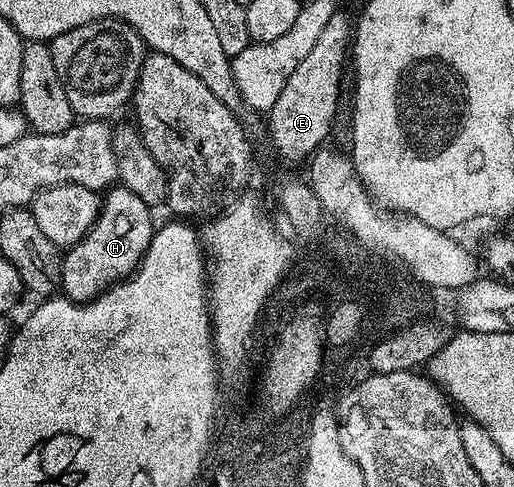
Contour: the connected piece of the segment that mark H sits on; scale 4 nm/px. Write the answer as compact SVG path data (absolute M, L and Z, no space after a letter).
M122 185L112 186L102 196L99 216L89 233L85 233L85 237L81 237L81 241L77 241L72 247L66 248L62 256L59 268L62 294L73 303L90 303L92 299L98 299L100 293L108 291L113 284L120 283L122 279L133 274L139 262L143 260L143 255L149 249L151 239L157 230L157 223L151 220L151 211L149 204L141 201L137 193L129 193L129 189Z

